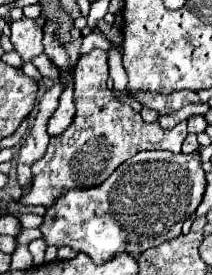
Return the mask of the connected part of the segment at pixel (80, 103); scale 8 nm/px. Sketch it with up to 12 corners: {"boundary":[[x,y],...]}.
{"boundary":[[108,54],[74,68],[76,118],[20,202],[50,208],[140,150],[180,152],[186,122],[146,124],[106,86]]}

